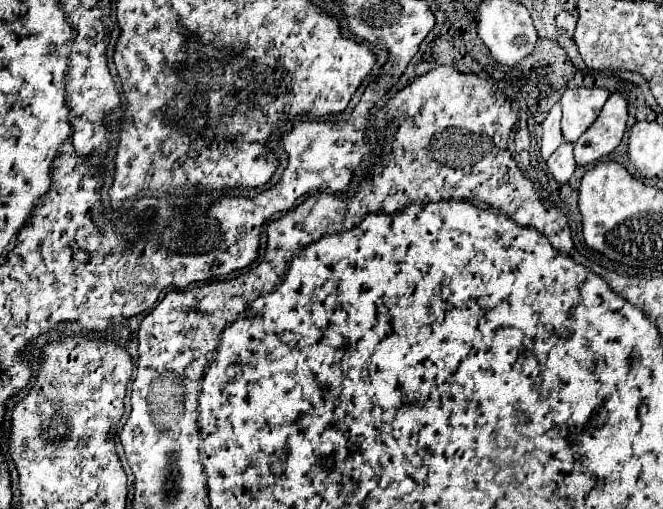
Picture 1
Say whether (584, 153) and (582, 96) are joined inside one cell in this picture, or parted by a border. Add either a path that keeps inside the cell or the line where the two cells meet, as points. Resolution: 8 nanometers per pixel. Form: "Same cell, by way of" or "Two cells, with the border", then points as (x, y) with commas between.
Two cells, with the border (574, 144), (595, 122), (610, 95)

